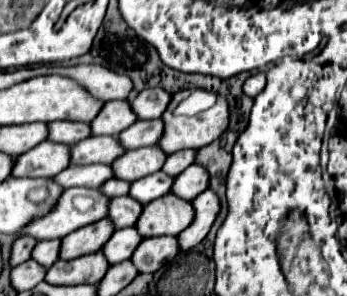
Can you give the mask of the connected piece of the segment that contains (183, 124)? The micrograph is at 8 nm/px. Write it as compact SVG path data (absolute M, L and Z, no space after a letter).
M183 89L173 95L163 119L165 119L165 135L159 141L159 147L163 147L165 153L175 153L181 149L201 149L207 143L213 143L219 139L225 129L229 127L229 105L225 95L219 95L215 107L193 115L173 115L173 109L189 95L189 89Z

